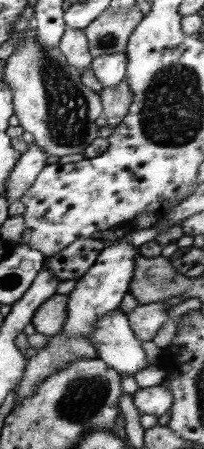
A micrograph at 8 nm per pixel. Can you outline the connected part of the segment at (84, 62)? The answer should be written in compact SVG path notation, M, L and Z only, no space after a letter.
M66 26L59 45L68 62L80 72L91 64L93 55L89 50L89 41L83 29Z

